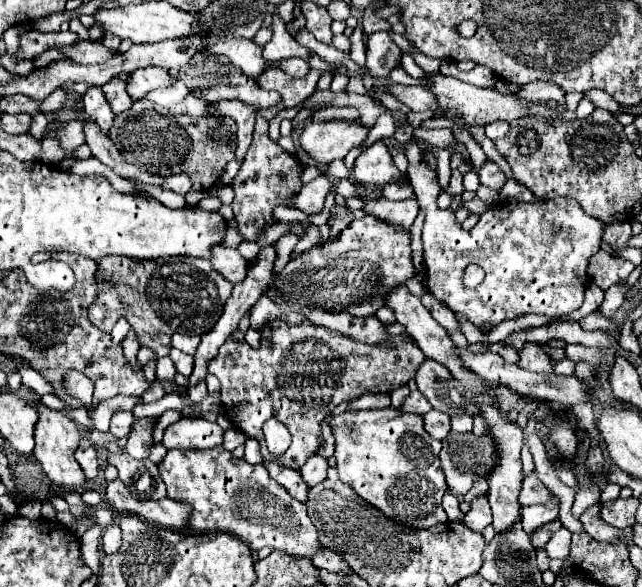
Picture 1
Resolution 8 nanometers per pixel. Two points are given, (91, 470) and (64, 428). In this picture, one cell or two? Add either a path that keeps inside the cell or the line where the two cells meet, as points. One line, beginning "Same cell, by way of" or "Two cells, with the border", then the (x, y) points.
Two cells, with the border (85, 436), (80, 441), (78, 449), (76, 449), (75, 458), (84, 470), (89, 482)

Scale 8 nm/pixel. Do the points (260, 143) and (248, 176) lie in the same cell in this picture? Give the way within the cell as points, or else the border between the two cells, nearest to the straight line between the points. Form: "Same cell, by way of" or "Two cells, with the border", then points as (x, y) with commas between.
Same cell, by way of (255, 165)

